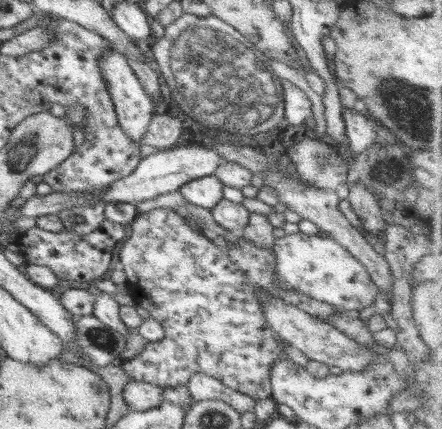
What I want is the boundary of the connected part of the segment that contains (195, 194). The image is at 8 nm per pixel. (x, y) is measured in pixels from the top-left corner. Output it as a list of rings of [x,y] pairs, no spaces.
[[[215,176],[191,180],[181,186],[179,191],[187,202],[209,211],[223,199],[223,185]]]

